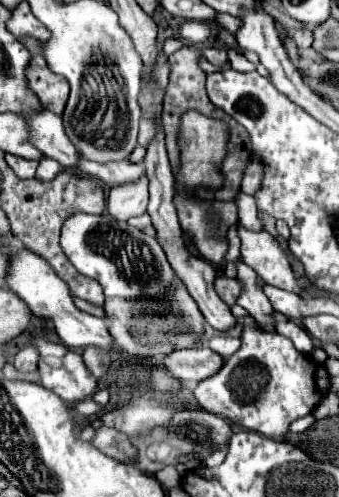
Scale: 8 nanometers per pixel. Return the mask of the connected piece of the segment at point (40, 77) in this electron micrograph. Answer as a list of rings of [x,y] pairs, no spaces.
[[[21,37],[21,43],[31,53],[31,61],[27,65],[27,83],[33,95],[41,101],[41,105],[55,115],[63,115],[69,97],[69,83],[63,77],[57,77],[49,71],[39,41],[33,37]]]

